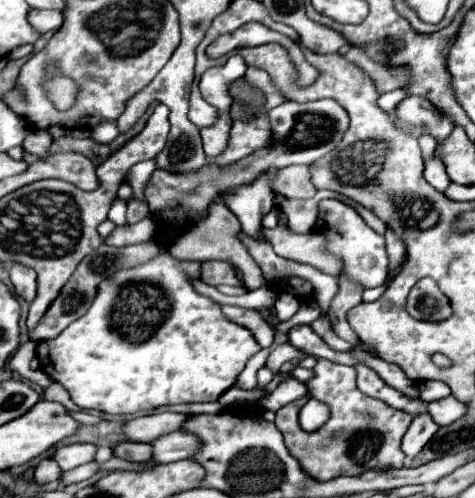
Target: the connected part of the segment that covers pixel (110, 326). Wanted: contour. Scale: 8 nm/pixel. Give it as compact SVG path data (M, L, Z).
M169 253L145 265L117 271L99 285L91 309L81 319L73 321L53 341L39 343L37 357L41 367L69 391L79 407L113 415L129 415L173 403L217 401L261 347L249 329L227 321L215 301L193 289L189 279L199 277L199 271L201 265L197 261L179 261Z

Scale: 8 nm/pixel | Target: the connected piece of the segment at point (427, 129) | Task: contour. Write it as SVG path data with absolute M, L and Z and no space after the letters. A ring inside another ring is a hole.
M419 95L403 99L395 109L395 117L399 121L415 125L423 133L431 133L437 141L443 141L455 127L451 119L445 119L445 115L441 115L441 111L433 107L433 103Z

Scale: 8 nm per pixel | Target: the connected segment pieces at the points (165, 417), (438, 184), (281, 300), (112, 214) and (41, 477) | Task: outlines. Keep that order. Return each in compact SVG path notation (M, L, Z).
M155 413L155 415L137 417L137 419L127 421L123 431L129 437L129 441L147 439L141 443L151 443L153 439L157 439L157 435L165 435L165 433L173 433L181 429L189 417L191 415L183 415L183 413Z
M433 159L433 167L425 167L423 171L425 181L429 181L437 191L443 191L449 187L449 177L445 175L445 167L441 163L441 159Z
M277 295L275 299L275 313L279 321L287 321L291 319L297 311L299 311L299 299L295 299L293 295Z
M115 199L109 211L109 219L117 225L117 227L125 227L127 219L125 219L125 203L121 199Z
M43 459L37 467L35 467L35 479L41 481L55 481L61 477L61 467L57 465L55 459Z

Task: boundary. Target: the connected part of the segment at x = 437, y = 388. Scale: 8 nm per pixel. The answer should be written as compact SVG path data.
M423 381L419 383L419 395L425 403L431 403L431 401L437 401L437 399L443 399L451 393L451 389L441 383L441 381Z

